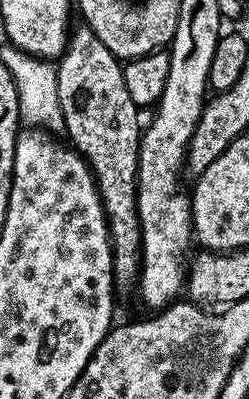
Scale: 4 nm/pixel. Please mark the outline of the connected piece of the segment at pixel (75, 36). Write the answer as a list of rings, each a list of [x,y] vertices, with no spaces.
[[[78,25],[70,32],[65,52],[55,65],[61,123],[64,132],[69,132],[72,148],[85,158],[93,172],[103,207],[107,211],[133,211],[137,207],[137,164],[143,132],[143,120],[137,114],[139,106],[131,99],[127,83],[123,83],[122,62],[103,47],[88,25]]]

